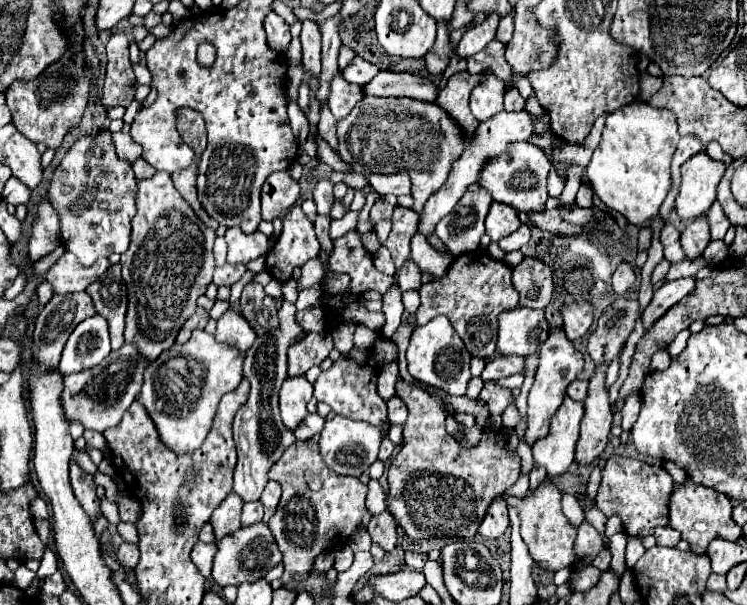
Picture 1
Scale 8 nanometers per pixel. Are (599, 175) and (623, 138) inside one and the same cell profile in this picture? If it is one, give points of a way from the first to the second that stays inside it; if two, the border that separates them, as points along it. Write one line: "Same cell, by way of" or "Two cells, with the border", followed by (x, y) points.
Same cell, by way of (613, 157)

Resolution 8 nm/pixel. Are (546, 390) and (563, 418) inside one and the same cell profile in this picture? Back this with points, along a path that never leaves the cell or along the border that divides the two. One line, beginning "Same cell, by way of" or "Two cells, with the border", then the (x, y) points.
Two cells, with the border (532, 447), (535, 445), (535, 442), (540, 441), (549, 433), (551, 418), (563, 403), (566, 395)

